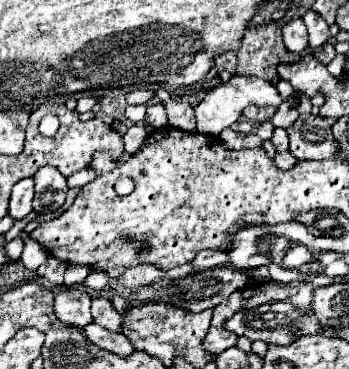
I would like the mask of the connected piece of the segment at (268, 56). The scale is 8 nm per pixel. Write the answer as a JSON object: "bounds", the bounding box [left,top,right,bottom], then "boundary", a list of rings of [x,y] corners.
{"bounds":[214,23,298,81],"boundary":[[[270,23],[270,25],[260,25],[260,27],[248,27],[246,33],[244,33],[244,37],[242,37],[242,47],[238,51],[226,51],[226,53],[216,55],[214,65],[218,69],[230,71],[232,75],[254,75],[254,77],[272,81],[274,75],[276,75],[276,65],[280,61],[294,63],[294,61],[298,61],[298,55],[290,53],[284,47],[280,27],[276,23]]]}

